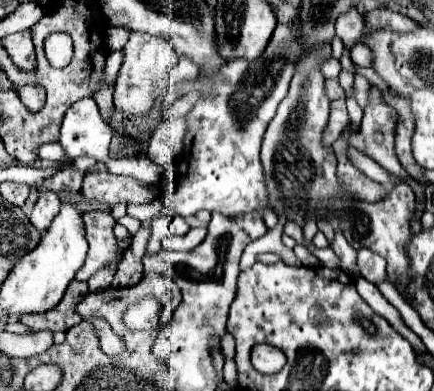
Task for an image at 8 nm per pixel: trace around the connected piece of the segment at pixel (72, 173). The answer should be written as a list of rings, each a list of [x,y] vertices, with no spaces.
[[[92,157],[76,159],[70,167],[62,169],[54,177],[46,179],[42,183],[40,191],[46,191],[46,189],[52,189],[56,193],[60,193],[60,191],[78,191],[82,187],[82,179],[84,179],[86,171],[90,171],[94,167],[94,163],[96,163],[96,159],[92,159]]]

